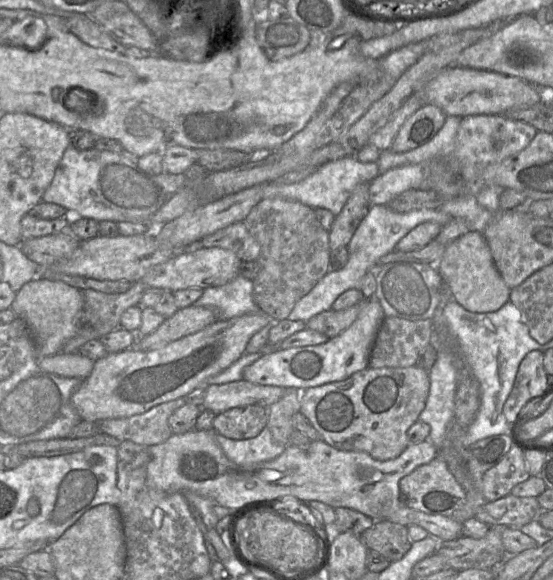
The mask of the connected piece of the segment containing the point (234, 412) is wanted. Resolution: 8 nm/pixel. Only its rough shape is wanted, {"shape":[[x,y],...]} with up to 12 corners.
{"shape":[[248,405],[217,414],[216,433],[234,440],[256,437],[268,407]]}

